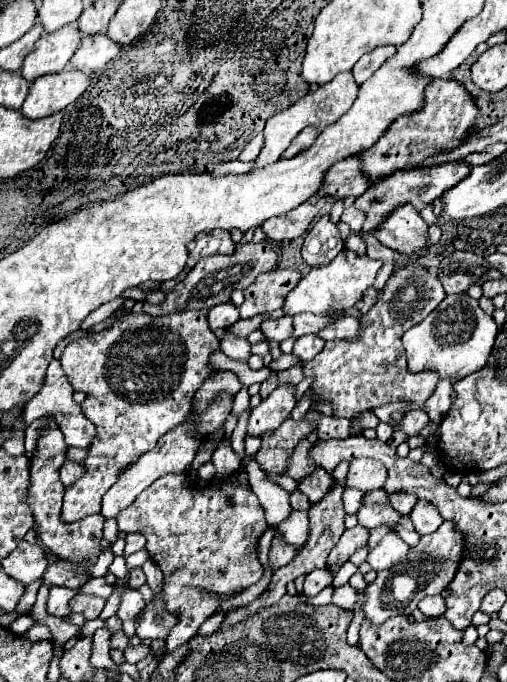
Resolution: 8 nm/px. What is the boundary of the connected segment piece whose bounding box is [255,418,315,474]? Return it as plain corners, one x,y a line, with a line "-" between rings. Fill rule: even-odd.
289,418
275,432
263,434
261,436
263,446
255,454
255,460
259,462
261,470
267,474
283,474
289,454
293,452
297,442
301,438
305,438
311,430
315,430
315,426
311,426
305,418
301,418
299,422
293,422
-
279,466
283,466
283,468
279,468

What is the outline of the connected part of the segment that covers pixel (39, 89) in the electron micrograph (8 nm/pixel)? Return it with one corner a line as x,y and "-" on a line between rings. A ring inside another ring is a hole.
63,70
55,76
41,76
29,88
29,96
21,106
25,118
45,118
61,112
65,106
75,102
89,86
89,76
81,70

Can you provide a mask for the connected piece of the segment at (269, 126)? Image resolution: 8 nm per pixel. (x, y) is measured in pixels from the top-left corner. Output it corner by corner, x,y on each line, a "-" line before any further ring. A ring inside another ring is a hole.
343,72
343,74
335,76
329,84
317,86
315,90
307,92
301,100
297,100
297,102
295,102
293,106
289,106
287,110
283,110
283,112
271,116
271,118
267,120
267,124
265,124
265,130
263,130
265,142
263,142
263,148
261,148
259,156
255,158
255,168
263,168
263,166
273,164
273,162
285,152
285,148
291,144
291,140
293,140
305,126
317,126
321,132
325,126
337,122
337,120
353,106
355,98
357,98
357,90
359,90
359,86
355,84
351,72

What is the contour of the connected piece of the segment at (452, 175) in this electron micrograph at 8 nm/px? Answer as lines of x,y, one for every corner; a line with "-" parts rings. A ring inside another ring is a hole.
457,160
457,162
449,162
449,164
435,164
435,166
423,166
423,168
411,168
411,170
399,170
391,176
387,176
385,180
377,182
375,186
371,186
369,190
365,190
357,200
355,206
359,210
365,210
367,220
363,224
363,232
373,232
387,216
389,212
393,212
399,204
411,202
417,210
423,210
425,204
433,202
435,198
439,198
445,190
453,188
457,182
461,182
465,176
469,176
471,166
465,160

